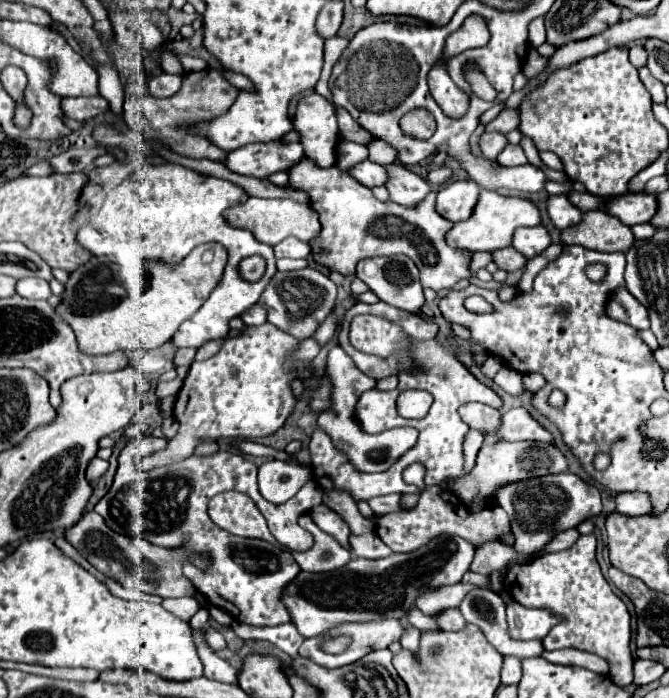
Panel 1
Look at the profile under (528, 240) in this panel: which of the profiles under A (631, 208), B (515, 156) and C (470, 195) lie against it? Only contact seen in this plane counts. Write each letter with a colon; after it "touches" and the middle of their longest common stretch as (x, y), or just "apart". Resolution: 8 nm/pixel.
A: apart
B: apart
C: apart

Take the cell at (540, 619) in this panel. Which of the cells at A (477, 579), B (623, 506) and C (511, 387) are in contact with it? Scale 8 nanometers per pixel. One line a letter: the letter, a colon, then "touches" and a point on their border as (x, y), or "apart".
A: apart
B: apart
C: apart

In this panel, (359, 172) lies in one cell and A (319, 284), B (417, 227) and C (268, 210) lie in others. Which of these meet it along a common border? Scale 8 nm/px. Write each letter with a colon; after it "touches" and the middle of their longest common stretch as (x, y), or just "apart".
A: apart
B: touches (357, 180)
C: apart

